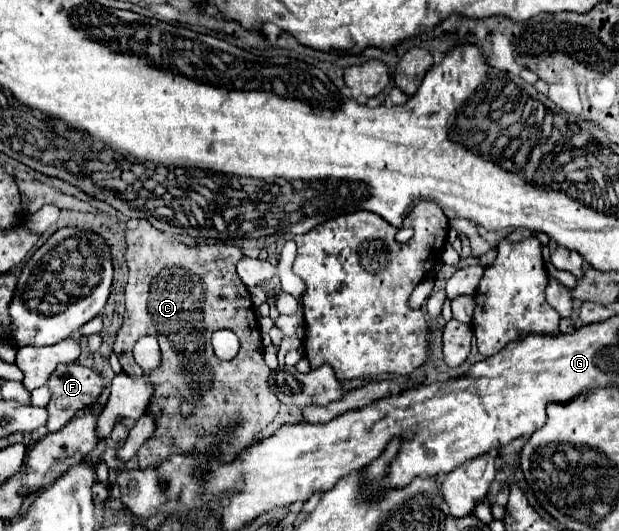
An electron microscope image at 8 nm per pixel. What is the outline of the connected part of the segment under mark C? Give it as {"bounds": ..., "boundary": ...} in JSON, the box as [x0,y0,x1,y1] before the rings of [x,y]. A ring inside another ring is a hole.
{"bounds":[114,221,280,469],"boundary":[[[138,221],[134,227],[128,227],[128,229],[126,229],[126,243],[128,243],[126,263],[128,263],[128,269],[130,269],[130,277],[128,277],[128,283],[126,283],[126,313],[124,313],[124,323],[122,323],[122,327],[120,327],[120,331],[118,331],[118,337],[116,337],[116,341],[114,341],[114,351],[116,351],[116,355],[120,357],[120,365],[122,365],[124,373],[130,375],[130,377],[134,377],[134,379],[138,379],[138,377],[142,377],[142,369],[140,369],[140,365],[136,365],[136,361],[134,361],[134,357],[132,357],[132,347],[136,345],[136,341],[138,341],[140,337],[144,337],[144,335],[154,335],[154,337],[160,341],[160,349],[162,349],[162,365],[150,373],[150,383],[152,383],[152,387],[154,387],[154,393],[152,393],[150,403],[148,403],[148,409],[146,409],[146,413],[150,413],[150,415],[154,417],[156,431],[154,431],[154,435],[138,449],[140,467],[142,467],[142,469],[156,467],[156,465],[160,465],[162,461],[166,461],[166,459],[168,459],[170,455],[174,455],[174,453],[190,453],[190,451],[198,451],[198,453],[200,453],[200,451],[220,449],[220,451],[224,453],[224,457],[230,457],[232,453],[230,453],[228,449],[230,449],[232,443],[230,443],[230,439],[228,439],[228,441],[224,439],[224,437],[226,437],[226,429],[228,429],[228,435],[240,435],[240,433],[242,433],[242,437],[244,437],[244,433],[252,433],[252,437],[248,437],[248,441],[254,441],[256,433],[262,431],[262,429],[278,415],[278,409],[280,409],[278,397],[276,397],[276,395],[270,391],[270,387],[268,387],[270,369],[268,369],[268,365],[266,365],[264,359],[262,359],[262,337],[260,337],[260,327],[258,327],[258,321],[256,321],[256,315],[254,315],[254,307],[252,307],[252,301],[250,301],[250,291],[244,287],[244,283],[240,281],[240,277],[238,277],[238,273],[236,273],[236,263],[238,263],[244,255],[242,255],[242,251],[240,251],[238,247],[232,247],[232,245],[196,245],[196,247],[182,245],[182,243],[178,243],[172,235],[164,235],[164,233],[160,233],[158,229],[154,229],[148,221]],[[218,329],[230,329],[230,331],[234,331],[234,333],[240,337],[240,351],[238,351],[238,355],[236,355],[232,361],[220,361],[220,359],[214,355],[214,349],[212,349],[212,345],[210,345],[210,337],[212,337],[212,333],[218,331]],[[184,399],[188,399],[188,401],[194,403],[194,411],[192,411],[192,415],[188,415],[188,417],[180,415],[180,403],[182,403]]]}

